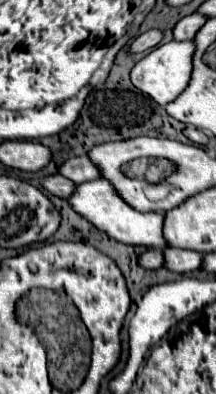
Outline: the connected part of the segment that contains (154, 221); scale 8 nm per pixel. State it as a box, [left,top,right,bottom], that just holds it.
[68,179,166,249]

